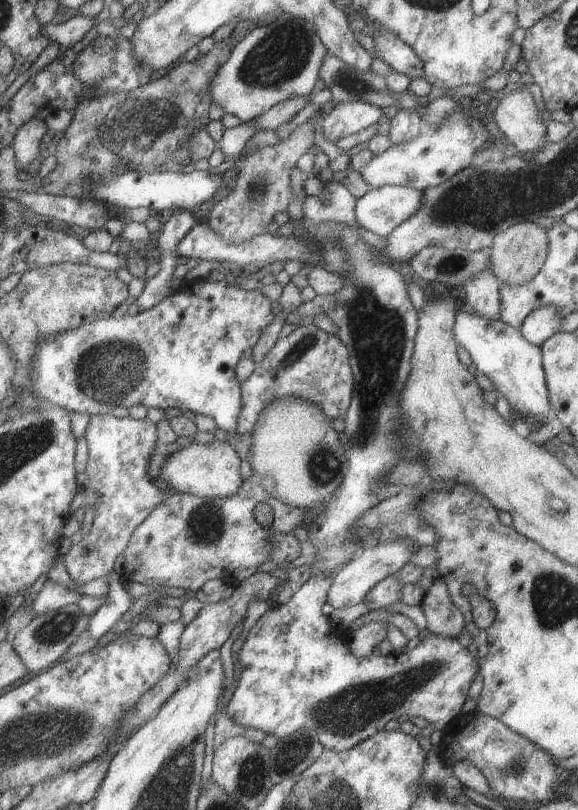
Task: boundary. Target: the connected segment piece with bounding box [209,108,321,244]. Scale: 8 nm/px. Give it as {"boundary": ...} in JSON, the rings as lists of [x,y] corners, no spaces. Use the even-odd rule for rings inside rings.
{"boundary":[[[321,108],[308,121],[295,127],[286,140],[279,140],[273,146],[263,146],[257,152],[240,158],[241,167],[235,186],[213,201],[209,216],[209,227],[213,232],[228,243],[242,243],[265,233],[273,216],[287,210],[292,198],[289,185],[291,168],[306,160],[307,149],[313,144],[313,122],[320,119],[320,112]]]}

